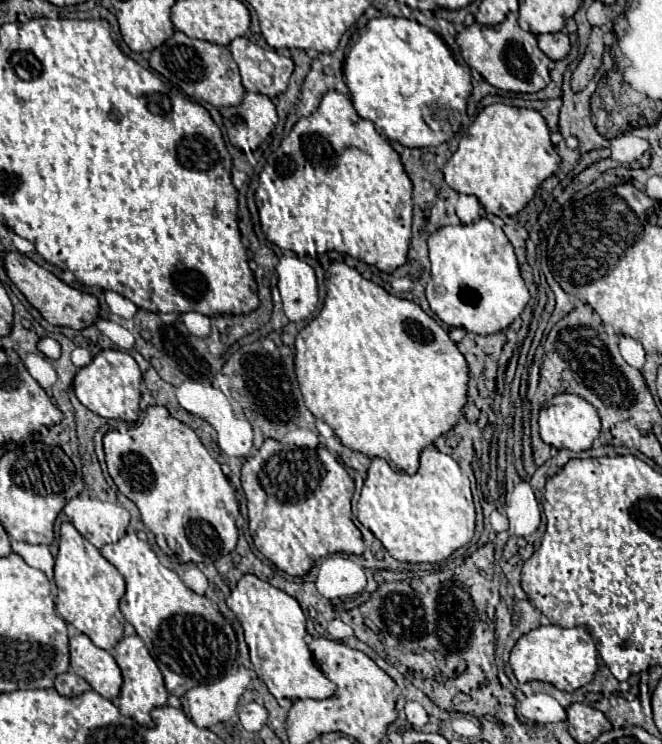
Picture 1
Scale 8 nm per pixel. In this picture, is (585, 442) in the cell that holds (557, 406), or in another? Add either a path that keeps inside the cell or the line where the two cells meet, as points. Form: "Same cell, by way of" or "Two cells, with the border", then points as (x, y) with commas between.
Same cell, by way of (570, 423)

